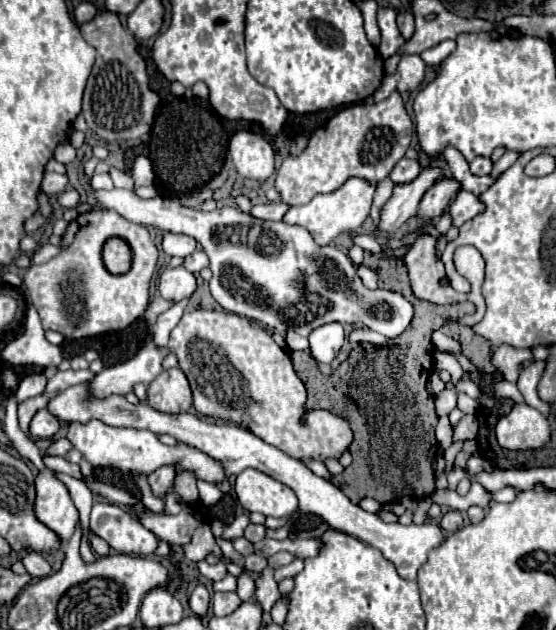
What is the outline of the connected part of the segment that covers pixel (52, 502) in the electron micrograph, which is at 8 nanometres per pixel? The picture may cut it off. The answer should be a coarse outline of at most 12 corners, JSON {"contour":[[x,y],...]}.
{"contour":[[34,444],[22,450],[38,468],[36,516],[66,544],[78,524],[70,492],[44,466]]}

